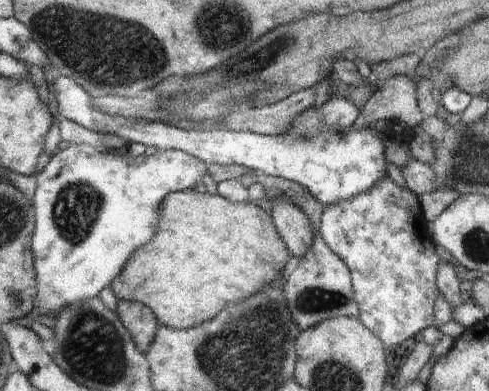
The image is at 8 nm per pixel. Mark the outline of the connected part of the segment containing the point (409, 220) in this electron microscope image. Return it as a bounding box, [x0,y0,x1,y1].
[318,175,441,345]

